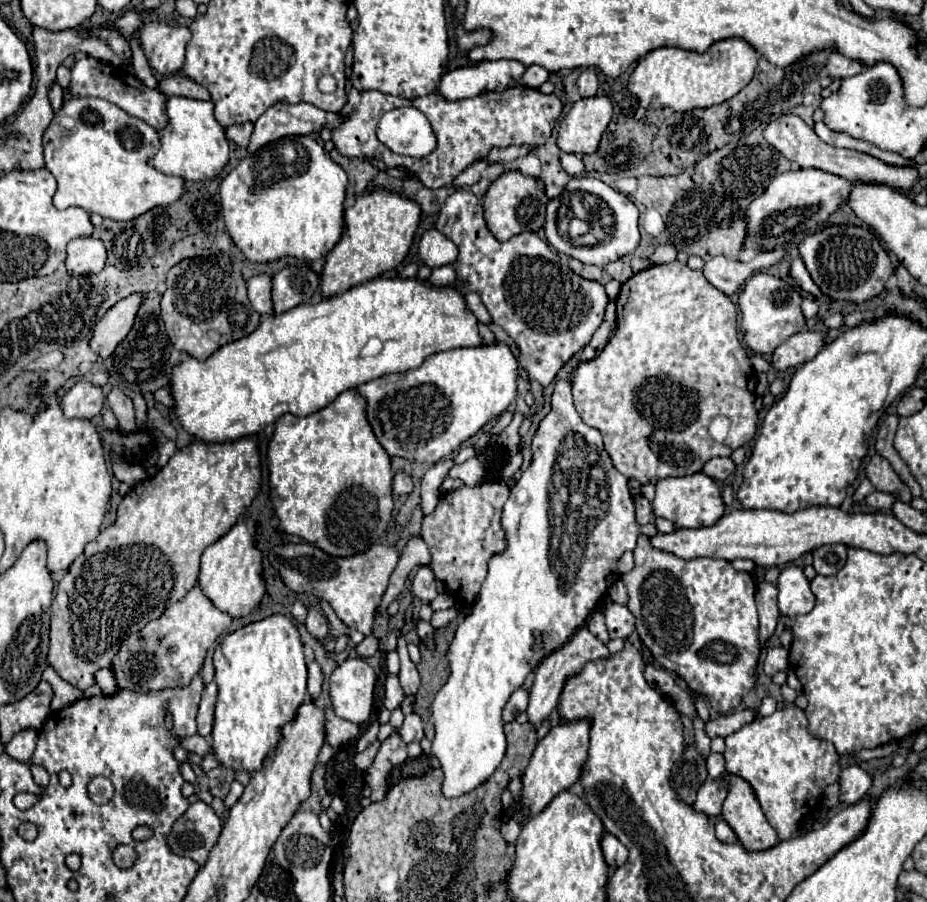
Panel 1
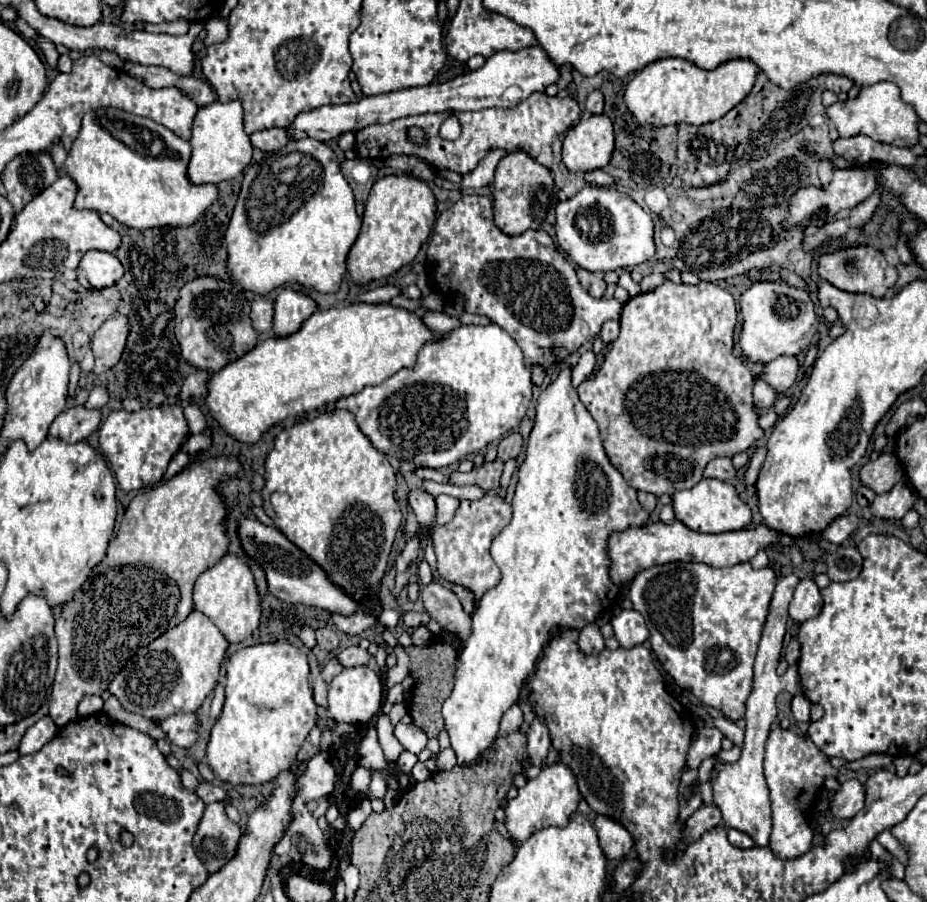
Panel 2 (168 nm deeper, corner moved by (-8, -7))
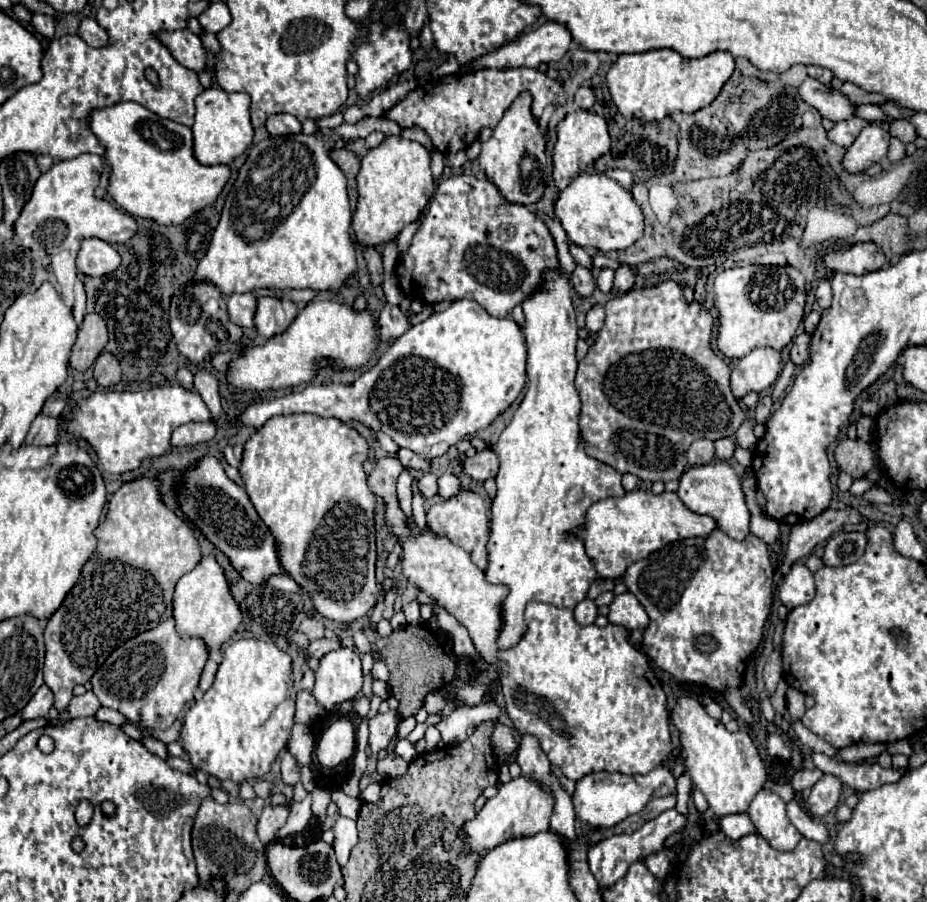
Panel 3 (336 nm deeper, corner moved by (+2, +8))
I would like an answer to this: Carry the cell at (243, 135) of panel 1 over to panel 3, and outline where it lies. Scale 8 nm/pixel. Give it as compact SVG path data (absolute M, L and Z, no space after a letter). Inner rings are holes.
M277 114L277 116L269 116L269 120L265 122L265 128L271 136L285 136L285 134L297 134L301 132L301 122L295 116L289 114Z

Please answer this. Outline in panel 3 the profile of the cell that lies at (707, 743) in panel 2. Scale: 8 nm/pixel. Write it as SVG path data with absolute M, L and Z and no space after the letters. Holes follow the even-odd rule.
M671 756L663 764L659 764L653 772L641 776L625 776L625 774L609 774L609 772L597 772L581 778L577 782L575 794L573 794L573 806L575 814L589 822L595 828L613 828L619 822L623 822L627 816L637 814L645 808L645 804L651 798L665 796L665 794L675 794L675 776L673 776L673 766L675 766L677 756Z

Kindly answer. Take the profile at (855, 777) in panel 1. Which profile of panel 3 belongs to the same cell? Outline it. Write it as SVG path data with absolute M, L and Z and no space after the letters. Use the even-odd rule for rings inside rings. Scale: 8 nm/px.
M823 776L807 798L807 808L813 816L825 816L839 804L839 796L843 792L843 782L837 776Z

